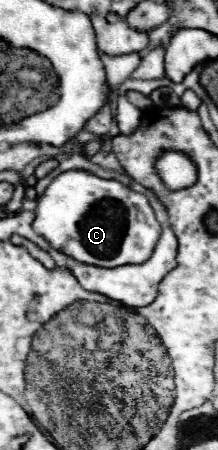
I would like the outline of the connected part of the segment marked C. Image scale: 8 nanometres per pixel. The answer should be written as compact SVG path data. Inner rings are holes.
M70 170L52 180L38 200L34 230L60 252L102 268L142 264L152 254L162 232L144 194L88 170Z

